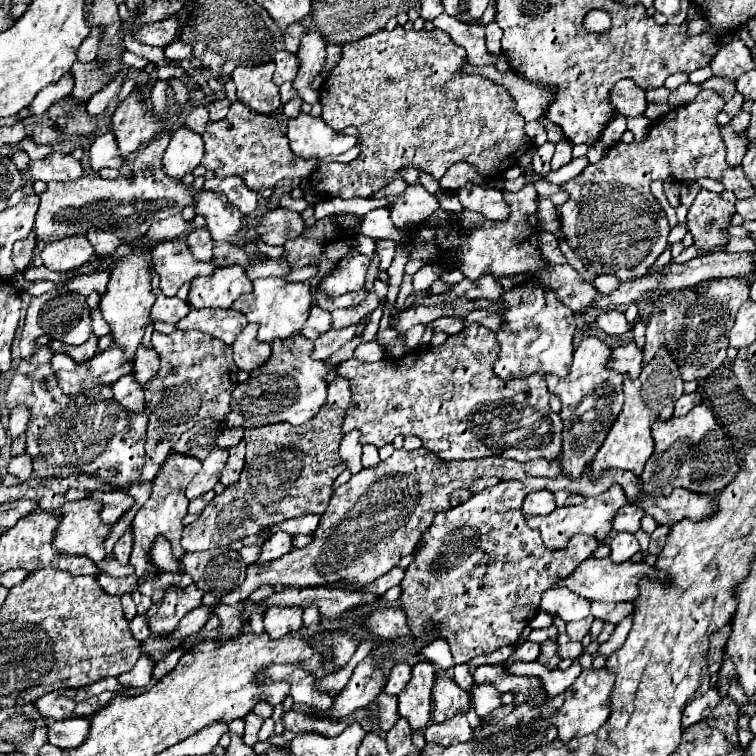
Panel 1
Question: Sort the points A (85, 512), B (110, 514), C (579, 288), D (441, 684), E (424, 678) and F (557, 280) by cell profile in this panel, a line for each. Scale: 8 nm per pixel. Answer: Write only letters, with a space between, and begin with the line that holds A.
A
B
C F
D
E

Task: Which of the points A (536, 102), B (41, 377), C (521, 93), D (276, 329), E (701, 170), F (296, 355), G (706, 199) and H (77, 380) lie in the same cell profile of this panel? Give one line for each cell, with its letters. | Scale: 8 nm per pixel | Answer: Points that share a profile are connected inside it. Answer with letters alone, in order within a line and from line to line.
A C
B
D
E
F
G
H

